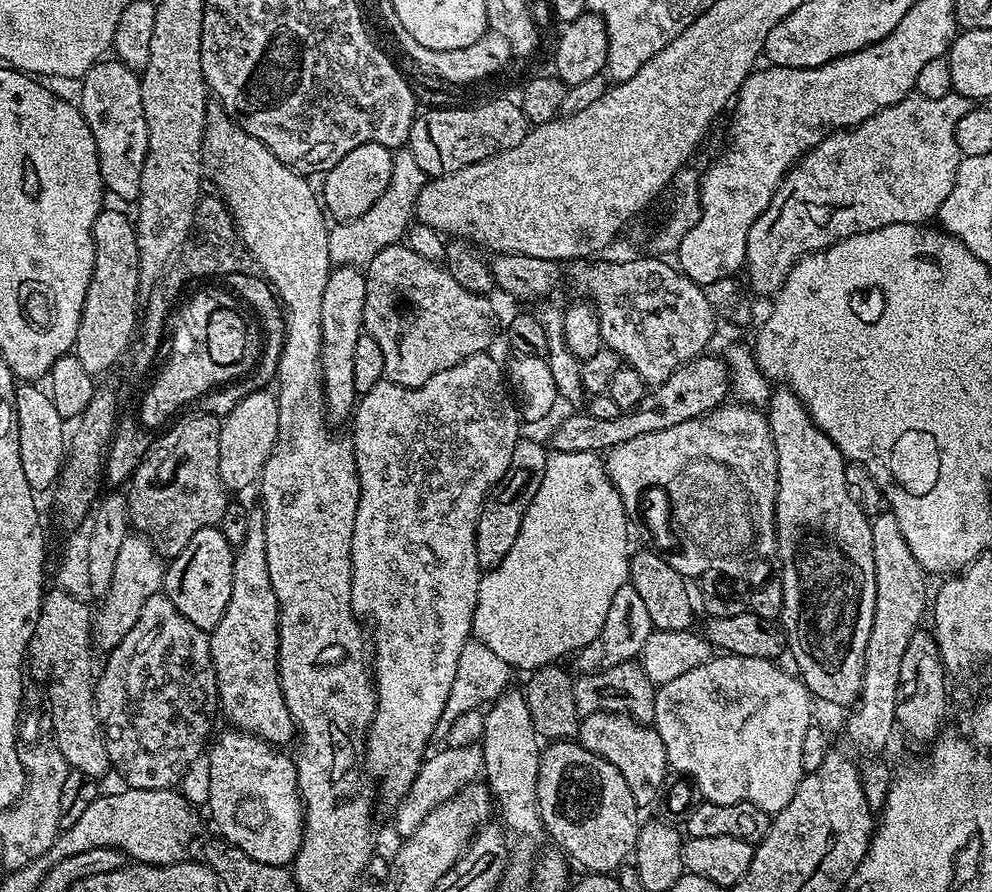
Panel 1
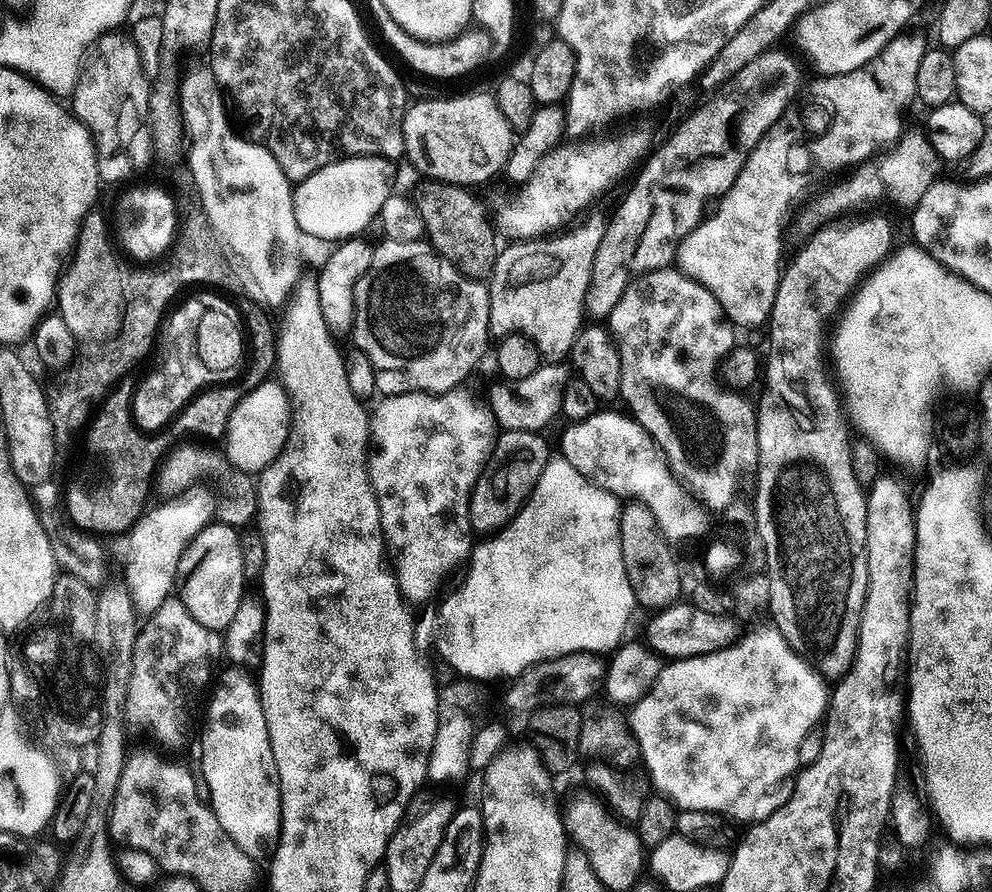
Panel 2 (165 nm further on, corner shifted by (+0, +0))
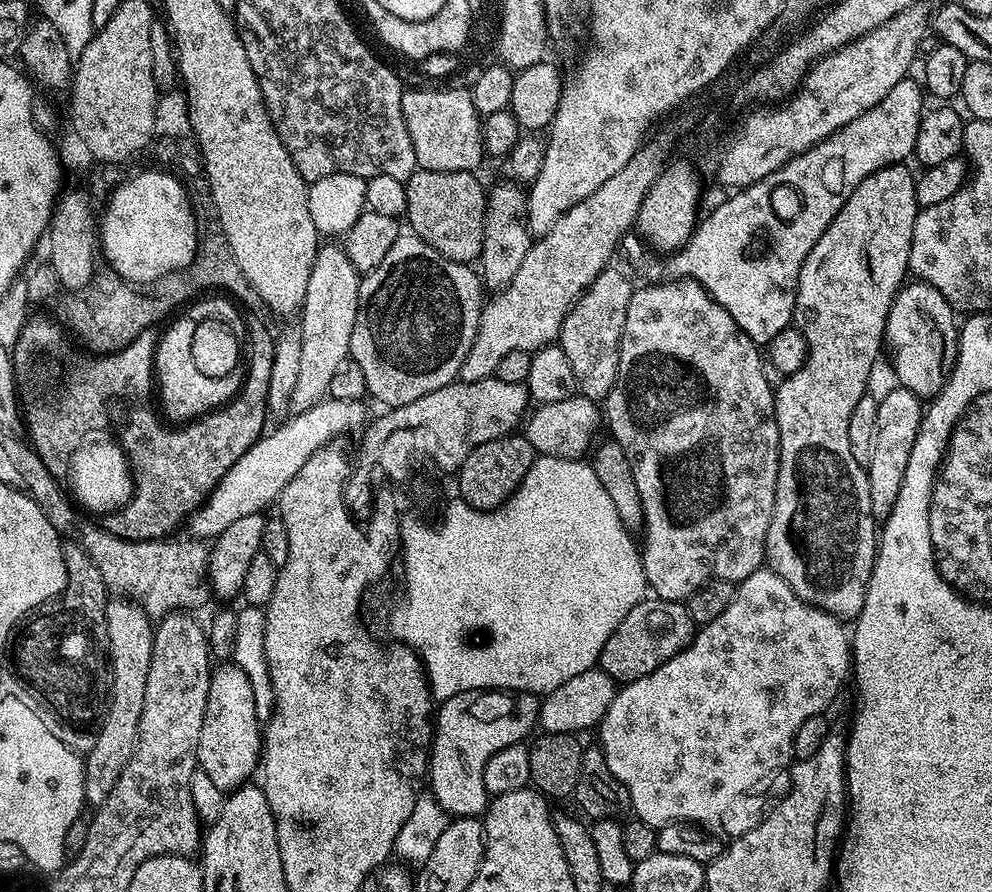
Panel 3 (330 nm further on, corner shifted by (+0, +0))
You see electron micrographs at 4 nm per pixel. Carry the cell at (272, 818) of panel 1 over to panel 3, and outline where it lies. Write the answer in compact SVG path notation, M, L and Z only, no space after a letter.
M224 662L220 669L212 672L212 681L208 691L206 702L206 714L202 718L202 734L198 738L198 750L196 758L199 771L210 776L214 785L222 790L239 788L245 782L251 781L252 771L257 771L262 760L262 720L256 715L256 703L254 702L254 690L250 686L250 678L235 663Z

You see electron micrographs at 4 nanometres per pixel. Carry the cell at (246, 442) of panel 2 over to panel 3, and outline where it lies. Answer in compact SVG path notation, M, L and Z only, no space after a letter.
M321 243L317 247L310 282L306 282L304 307L298 313L301 362L291 401L293 413L305 412L325 399L337 367L349 359L350 334L354 334L354 322L358 318L361 279L361 273L356 271L354 262L350 262L347 251L341 245L339 248L336 244Z

